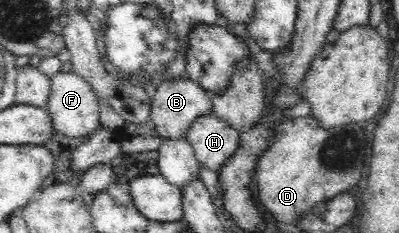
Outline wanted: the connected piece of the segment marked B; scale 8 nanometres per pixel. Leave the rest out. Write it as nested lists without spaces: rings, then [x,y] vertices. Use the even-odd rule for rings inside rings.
[[[178,77],[162,82],[156,87],[150,119],[154,125],[155,132],[158,133],[158,137],[163,141],[170,142],[186,139],[191,124],[199,116],[210,112],[213,112],[210,93],[206,92],[200,84],[194,83],[194,80]]]

